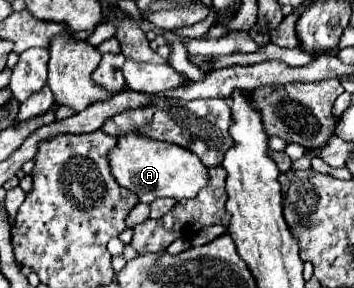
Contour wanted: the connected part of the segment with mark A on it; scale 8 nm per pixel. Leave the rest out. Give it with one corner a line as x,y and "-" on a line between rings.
129,132
125,136
117,138
117,146
107,156
109,168
113,178
119,182
119,186
135,192
139,202
151,204
155,198
195,198
197,192
207,186
207,168
201,164
201,160
187,148
151,140
139,132

